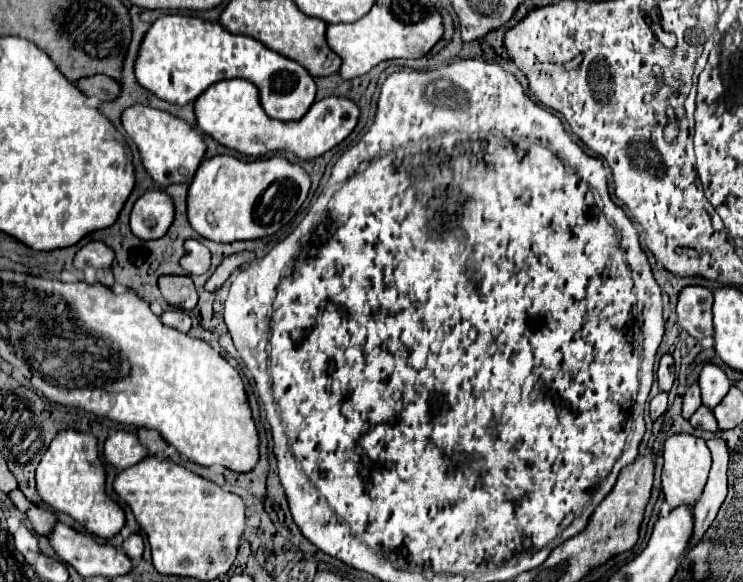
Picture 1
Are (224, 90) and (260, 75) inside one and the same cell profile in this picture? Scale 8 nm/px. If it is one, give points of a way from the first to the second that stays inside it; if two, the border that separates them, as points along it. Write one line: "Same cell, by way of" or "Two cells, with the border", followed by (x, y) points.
Two cells, with the border (194, 104), (211, 85), (232, 78), (243, 78), (252, 81), (257, 86), (261, 105), (271, 119), (284, 122), (299, 122), (305, 118)

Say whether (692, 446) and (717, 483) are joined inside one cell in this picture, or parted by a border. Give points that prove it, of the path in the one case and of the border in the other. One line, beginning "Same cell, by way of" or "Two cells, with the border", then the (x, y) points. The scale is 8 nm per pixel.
Two cells, with the border (692, 508), (695, 506), (695, 503), (698, 503), (703, 494), (709, 471), (712, 467), (711, 452), (707, 442)

